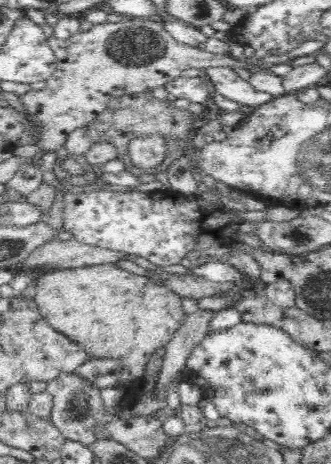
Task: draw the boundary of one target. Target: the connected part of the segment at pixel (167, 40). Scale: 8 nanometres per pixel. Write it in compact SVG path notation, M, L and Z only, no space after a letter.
M124 18L121 22L105 21L102 24L93 24L90 21L82 20L79 29L62 39L56 35L50 36L48 44L56 55L56 70L48 77L46 86L42 90L30 89L26 94L20 96L22 104L22 115L24 120L30 123L34 134L33 141L36 141L36 150L41 155L55 153L62 148L67 139L81 127L87 127L97 121L108 108L110 98L118 98L124 95L138 94L154 89L158 86L165 86L168 81L178 78L188 68L203 70L209 66L223 66L226 68L240 68L240 71L248 70L251 74L256 72L270 72L270 66L258 63L248 63L244 59L238 59L232 54L218 54L212 51L178 42L164 27L161 20L154 18Z

